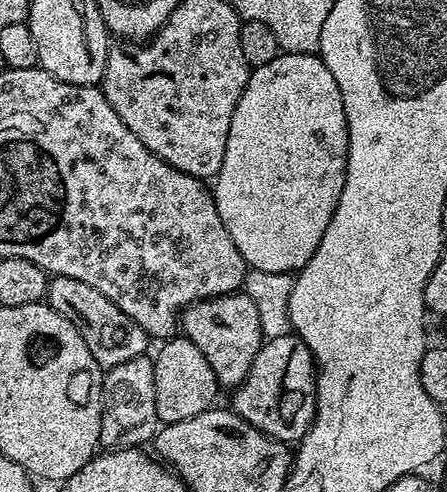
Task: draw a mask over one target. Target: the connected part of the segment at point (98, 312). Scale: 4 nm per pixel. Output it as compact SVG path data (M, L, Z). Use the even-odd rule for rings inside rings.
M61 275L49 278L46 302L49 307L62 313L62 317L70 320L78 333L82 333L82 341L86 341L86 345L94 353L94 361L98 361L101 369L113 367L149 350L149 335L134 321L130 321L130 317L126 317L126 313L122 313L122 309L118 309L114 301L102 297L98 289L86 285L86 281L74 281L74 277Z

